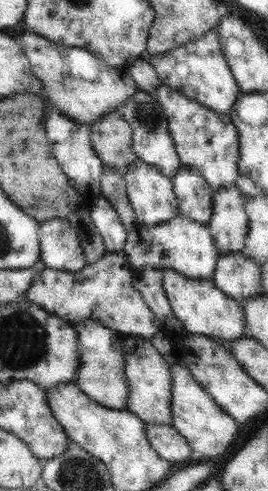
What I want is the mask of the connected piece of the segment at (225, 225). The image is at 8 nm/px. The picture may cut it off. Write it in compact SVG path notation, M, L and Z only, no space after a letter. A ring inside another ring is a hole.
M236 185L212 191L212 217L207 225L220 254L239 252L245 246L248 216L244 197Z

